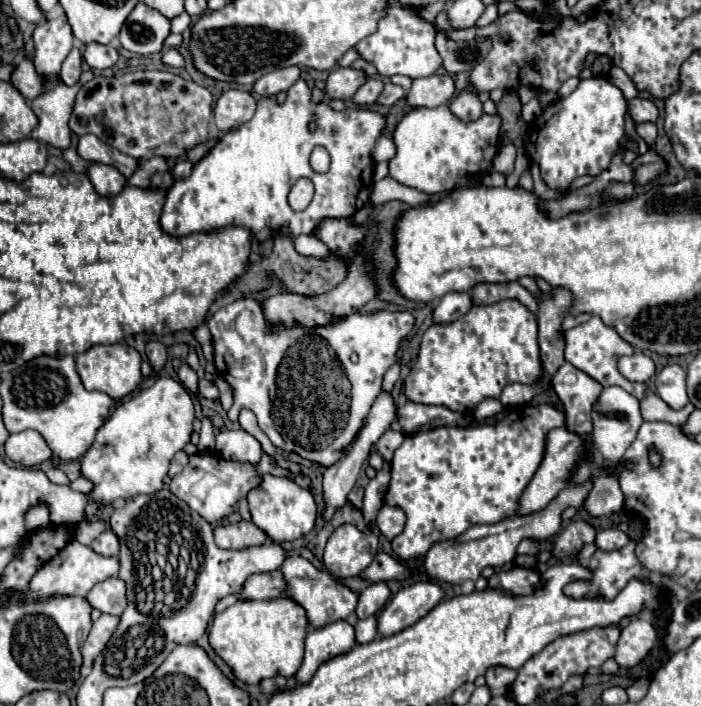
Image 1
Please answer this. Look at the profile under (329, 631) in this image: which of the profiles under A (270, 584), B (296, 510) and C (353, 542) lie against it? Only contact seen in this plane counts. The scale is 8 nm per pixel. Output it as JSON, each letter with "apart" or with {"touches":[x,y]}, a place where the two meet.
{"A":"apart","B":"apart","C":"apart"}

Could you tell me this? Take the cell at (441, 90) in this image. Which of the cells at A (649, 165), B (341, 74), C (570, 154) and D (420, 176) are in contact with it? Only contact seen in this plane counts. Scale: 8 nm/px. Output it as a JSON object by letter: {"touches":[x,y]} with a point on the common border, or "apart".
{"A":"apart","B":"apart","C":"apart","D":{"touches":[431,108]}}

